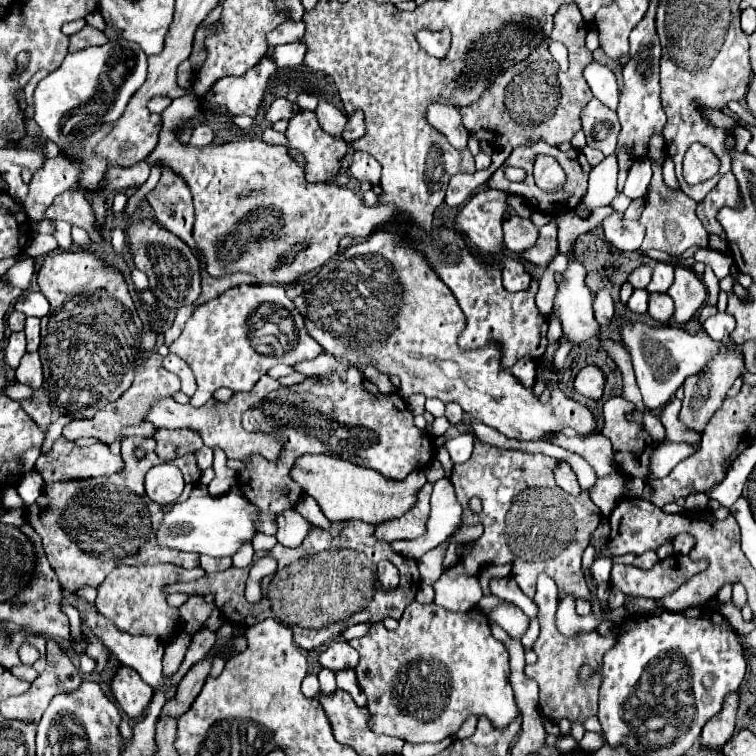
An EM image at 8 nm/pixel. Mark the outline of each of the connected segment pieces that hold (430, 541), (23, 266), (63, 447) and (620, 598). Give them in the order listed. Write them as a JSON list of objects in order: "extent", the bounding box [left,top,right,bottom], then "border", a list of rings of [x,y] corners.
[{"extent":[392,478,462,560],"border":[[[440,478],[434,482],[434,492],[432,492],[430,504],[432,504],[432,510],[430,510],[430,518],[426,524],[426,536],[420,536],[416,540],[392,542],[392,548],[398,554],[418,560],[428,550],[448,542],[448,538],[456,532],[456,528],[460,524],[462,508],[454,496],[450,478]]]},{"extent":[4,258,36,290],"border":[[[24,258],[22,262],[16,262],[4,276],[14,284],[14,286],[20,286],[22,290],[26,290],[32,282],[36,274],[36,258]]]},{"extent":[34,438,124,482],"border":[[[64,438],[54,442],[52,456],[40,456],[34,466],[44,482],[62,482],[70,478],[98,478],[118,474],[124,470],[120,456],[114,456],[108,446],[92,444],[88,448],[76,448],[76,444]]]},{"extent":[608,586,625,610],"border":[[[614,586],[610,587],[610,593],[608,598],[608,606],[610,609],[614,610],[620,607],[624,607],[625,602],[625,594],[621,591],[618,591],[618,589]]]}]

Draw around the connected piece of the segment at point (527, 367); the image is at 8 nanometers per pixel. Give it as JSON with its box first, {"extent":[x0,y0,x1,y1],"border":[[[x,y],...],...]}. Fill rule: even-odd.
{"extent":[512,358,536,388],"border":[[[522,358],[514,364],[512,368],[512,376],[524,386],[524,388],[532,388],[534,380],[536,380],[536,364],[532,358]]]}

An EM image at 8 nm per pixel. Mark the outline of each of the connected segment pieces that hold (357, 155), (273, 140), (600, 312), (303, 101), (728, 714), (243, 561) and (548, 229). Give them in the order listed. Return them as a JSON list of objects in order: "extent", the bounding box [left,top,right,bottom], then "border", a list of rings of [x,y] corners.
[{"extent":[350,152,380,186],"border":[[[354,152],[352,164],[350,164],[350,176],[358,182],[370,182],[372,186],[380,184],[380,162],[372,158],[366,152]]]},{"extent":[262,128,288,146],"border":[[[268,128],[268,130],[262,132],[262,140],[268,142],[268,144],[282,144],[282,146],[288,146],[286,134],[280,134],[280,132],[272,130],[272,128]]]},{"extent":[594,290,614,328],"border":[[[600,290],[594,298],[594,316],[602,328],[608,328],[612,316],[614,316],[614,302],[606,290]]]},{"extent":[296,92,319,112],"border":[[[307,92],[300,93],[296,103],[303,110],[309,110],[309,111],[315,112],[318,106],[319,100],[318,98],[316,98],[316,96],[311,96],[311,95],[314,95],[314,94],[308,94]]]},{"extent":[700,694,738,750],"border":[[[730,694],[724,700],[724,708],[716,714],[704,728],[700,736],[700,746],[708,746],[708,750],[722,750],[724,742],[734,734],[734,720],[738,710],[738,694]]]},{"extent":[232,544,254,568],"border":[[[244,544],[244,546],[240,548],[240,552],[232,556],[232,566],[236,566],[236,568],[246,568],[246,566],[252,564],[252,556],[254,556],[252,544]]]},{"extent":[520,220,558,270],"border":[[[552,220],[540,228],[540,236],[536,244],[530,250],[522,252],[520,256],[546,270],[556,254],[558,254],[558,226],[556,226],[556,220]]]}]

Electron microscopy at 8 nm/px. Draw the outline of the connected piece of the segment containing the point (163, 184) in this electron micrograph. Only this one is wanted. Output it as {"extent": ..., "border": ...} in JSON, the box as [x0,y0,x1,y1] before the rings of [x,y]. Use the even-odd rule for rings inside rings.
{"extent":[146,168,196,250],"border":[[[166,168],[156,188],[146,194],[146,200],[152,204],[160,224],[182,238],[192,250],[196,250],[196,244],[192,240],[194,206],[186,182],[170,168]]]}

